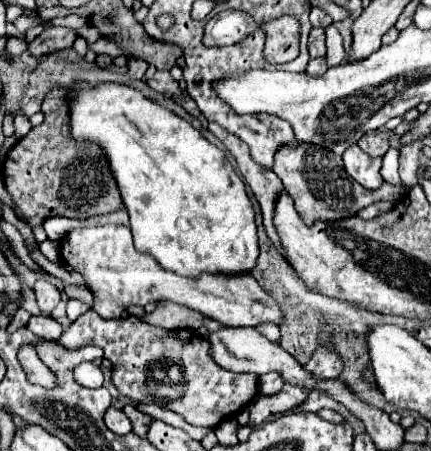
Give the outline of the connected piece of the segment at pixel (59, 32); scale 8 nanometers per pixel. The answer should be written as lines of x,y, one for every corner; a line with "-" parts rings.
50,26
50,28
44,28
44,32
36,40
32,40
28,44
28,48
34,56
42,56
48,52
70,48
74,44
74,40
76,40
76,32
72,28

